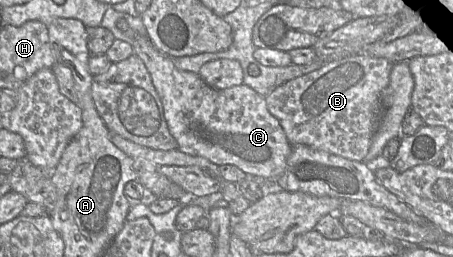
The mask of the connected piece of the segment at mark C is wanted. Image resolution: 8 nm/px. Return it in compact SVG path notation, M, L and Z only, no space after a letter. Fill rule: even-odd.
M119 19L117 27L132 38L133 52L143 61L151 76L178 149L204 157L217 166L235 165L247 176L265 180L266 189L273 185L271 182L286 169L292 145L278 119L269 112L265 98L245 84L227 89L211 88L199 74L176 68L171 57L157 49L148 36L136 34L126 19Z

